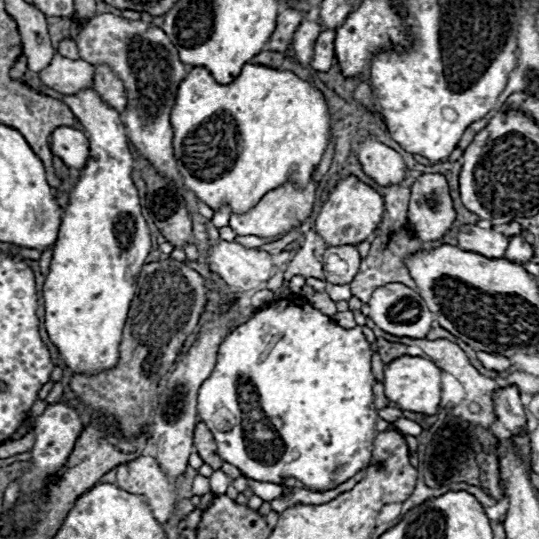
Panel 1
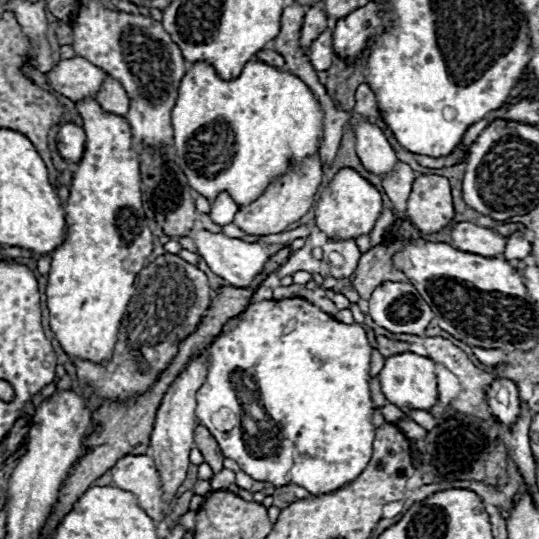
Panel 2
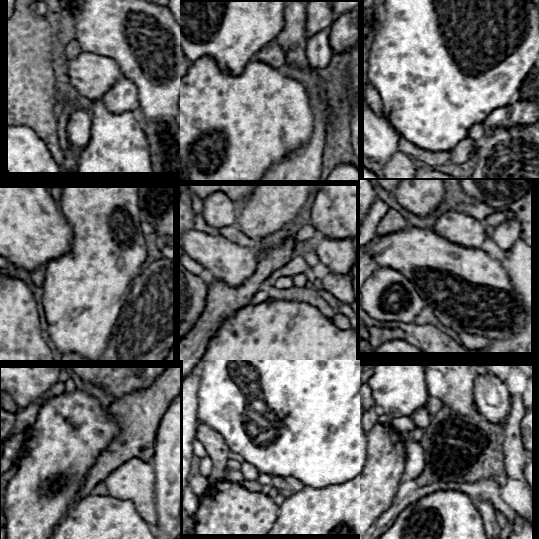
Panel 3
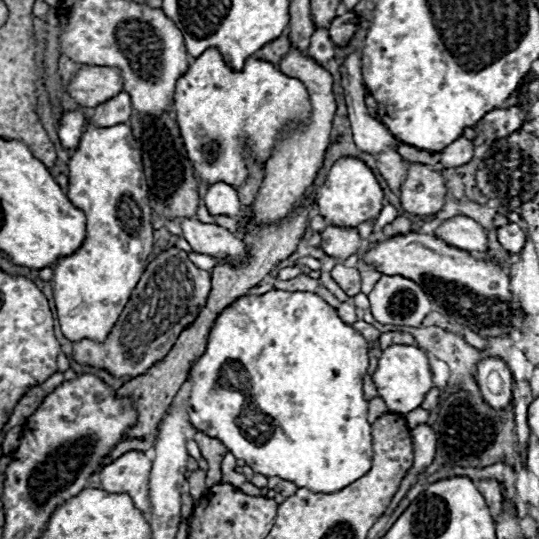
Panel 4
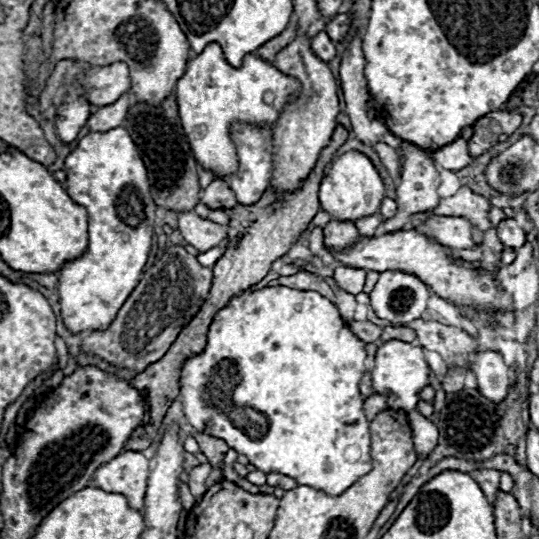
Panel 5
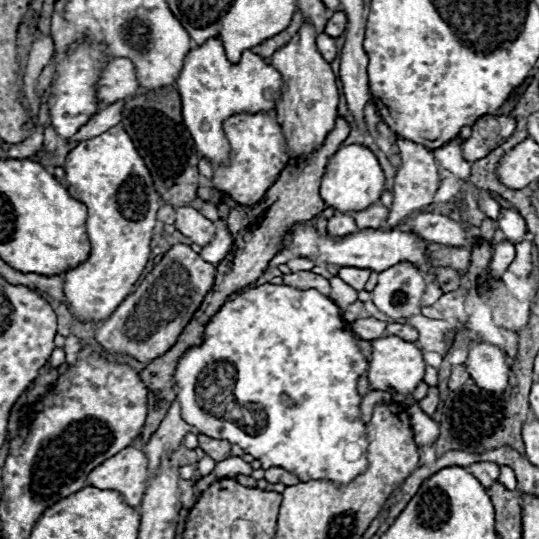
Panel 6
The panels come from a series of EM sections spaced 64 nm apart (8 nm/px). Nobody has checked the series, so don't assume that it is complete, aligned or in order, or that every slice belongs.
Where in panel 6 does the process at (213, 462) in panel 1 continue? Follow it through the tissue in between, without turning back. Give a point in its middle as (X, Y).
(220, 450)

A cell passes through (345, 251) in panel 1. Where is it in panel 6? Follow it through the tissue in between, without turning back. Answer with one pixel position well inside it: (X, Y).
(340, 227)

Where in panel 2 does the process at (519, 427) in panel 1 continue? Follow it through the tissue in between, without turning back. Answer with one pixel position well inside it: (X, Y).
(507, 414)

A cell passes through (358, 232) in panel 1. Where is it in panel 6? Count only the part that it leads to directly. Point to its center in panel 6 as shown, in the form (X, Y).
(354, 181)

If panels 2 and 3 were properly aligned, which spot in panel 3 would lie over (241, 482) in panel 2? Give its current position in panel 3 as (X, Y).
(244, 477)

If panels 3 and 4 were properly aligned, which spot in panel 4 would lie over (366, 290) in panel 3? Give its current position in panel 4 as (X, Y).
(374, 297)

